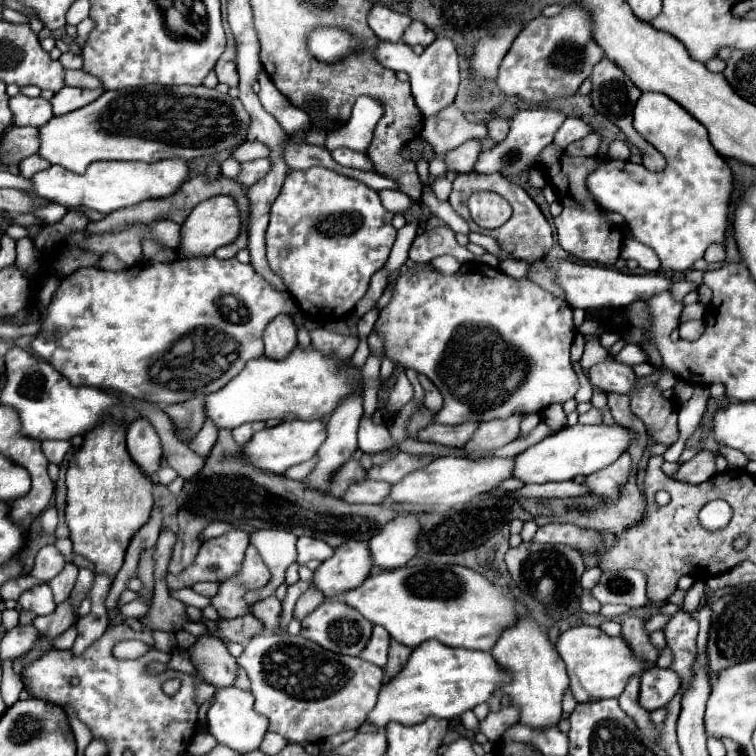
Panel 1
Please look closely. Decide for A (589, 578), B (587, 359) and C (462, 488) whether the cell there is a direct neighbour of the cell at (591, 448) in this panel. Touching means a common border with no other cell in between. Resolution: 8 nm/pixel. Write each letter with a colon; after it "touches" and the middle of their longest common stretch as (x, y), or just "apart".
A: apart
B: apart
C: touches (514, 465)

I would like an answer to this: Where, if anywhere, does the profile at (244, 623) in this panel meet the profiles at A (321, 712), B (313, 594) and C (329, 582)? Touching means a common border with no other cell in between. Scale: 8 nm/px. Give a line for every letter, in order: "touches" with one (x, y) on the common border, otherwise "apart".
A: touches (253, 637)
B: apart
C: apart

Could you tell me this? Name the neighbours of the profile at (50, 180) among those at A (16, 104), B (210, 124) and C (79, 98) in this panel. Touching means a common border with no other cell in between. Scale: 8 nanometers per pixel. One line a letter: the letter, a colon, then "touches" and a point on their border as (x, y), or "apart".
A: apart
B: touches (119, 160)
C: apart

